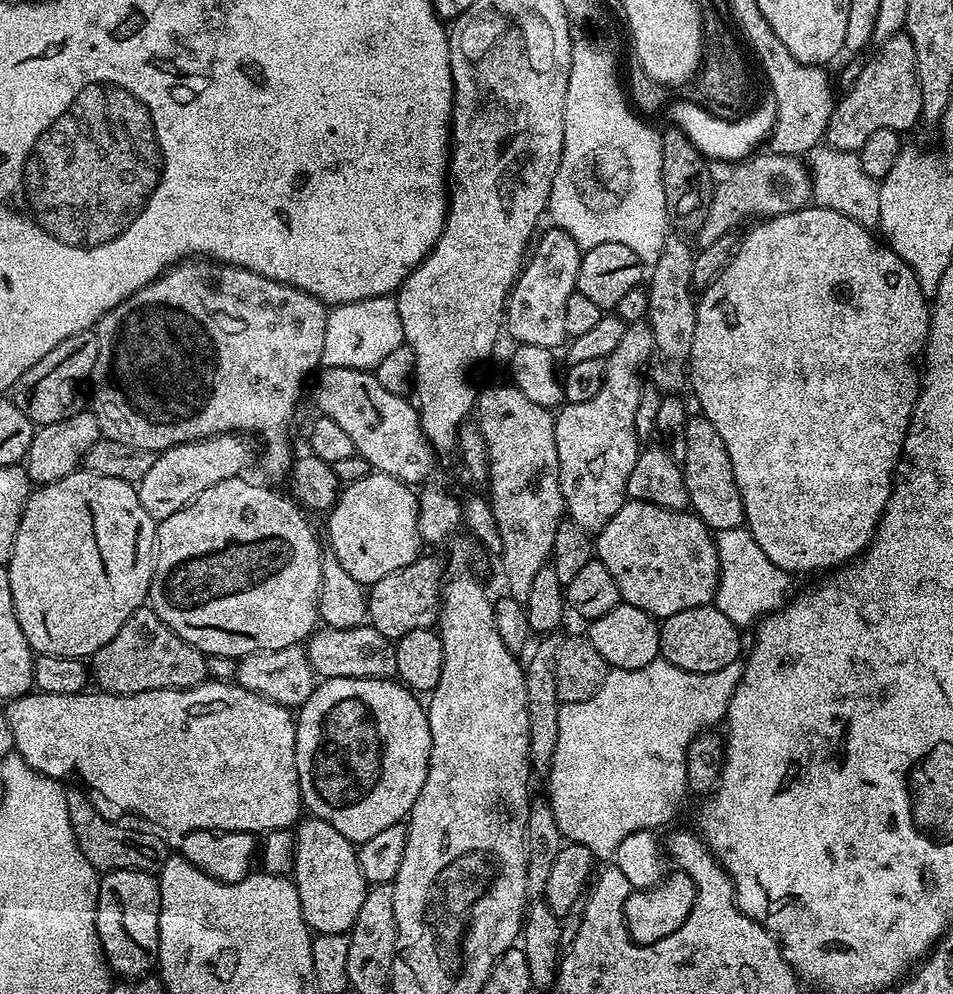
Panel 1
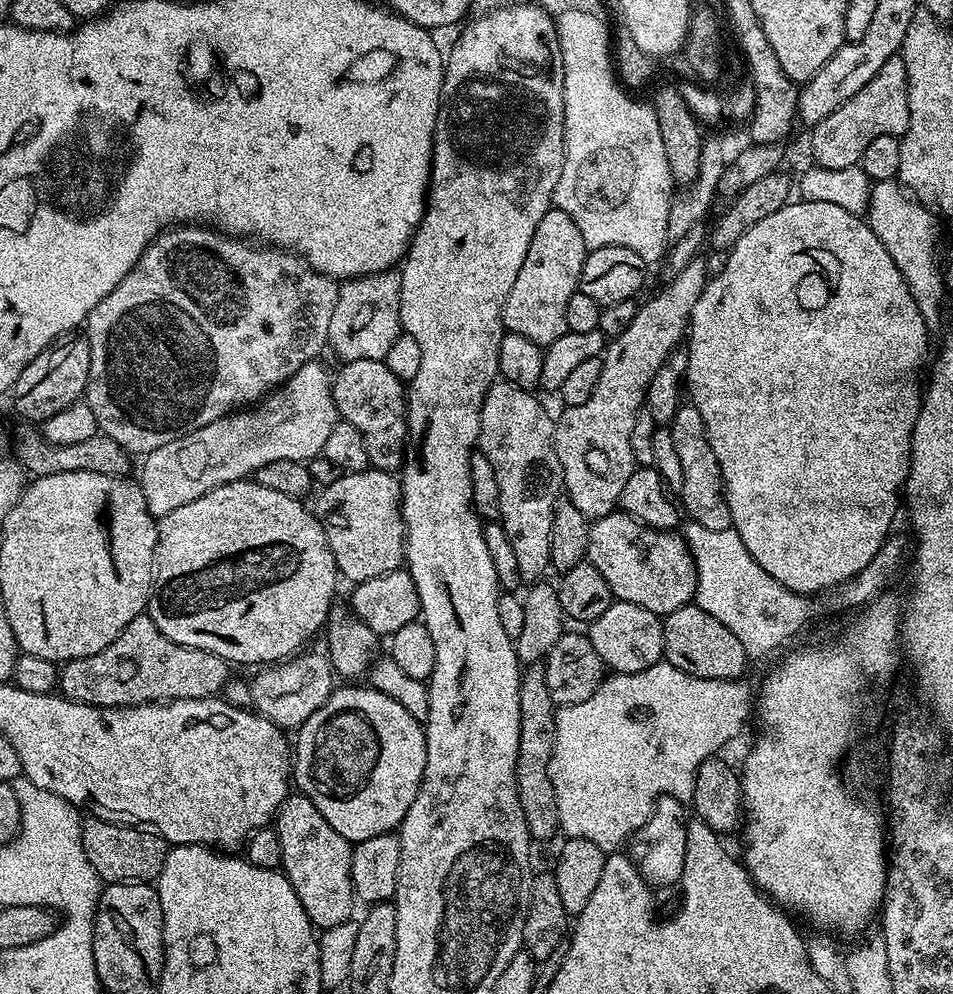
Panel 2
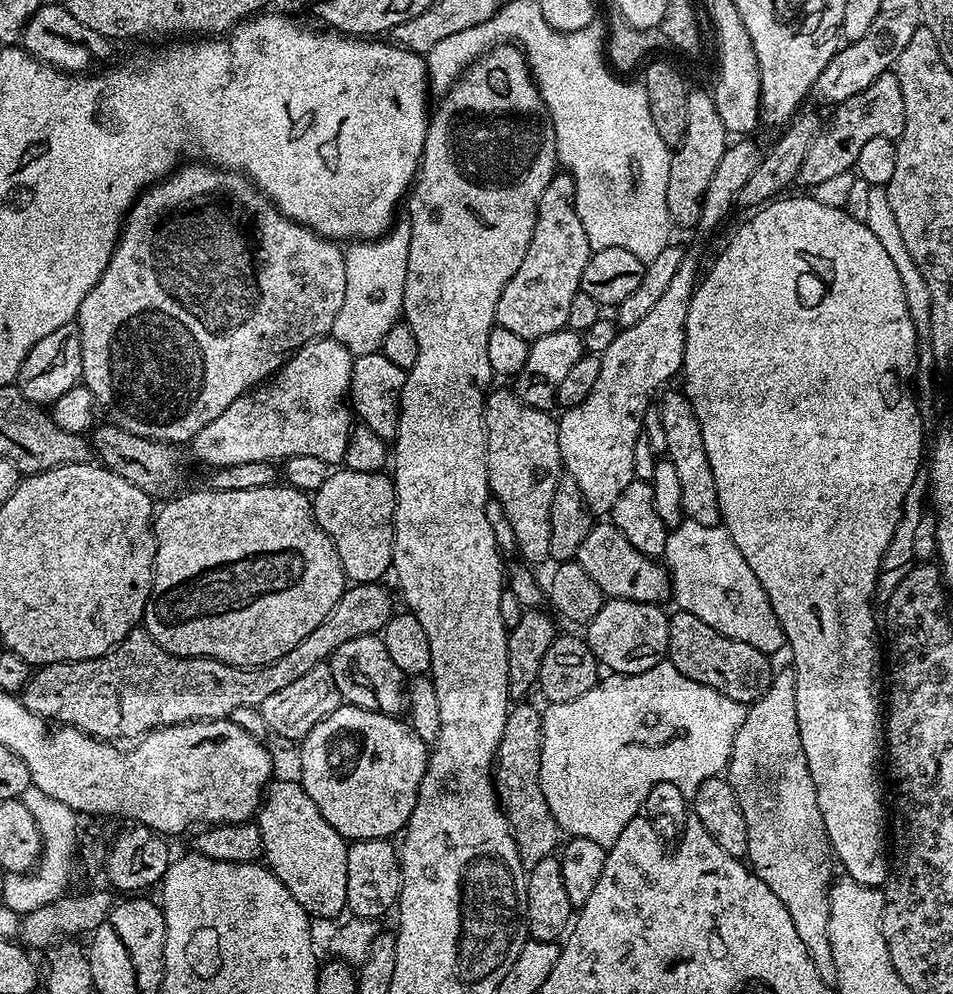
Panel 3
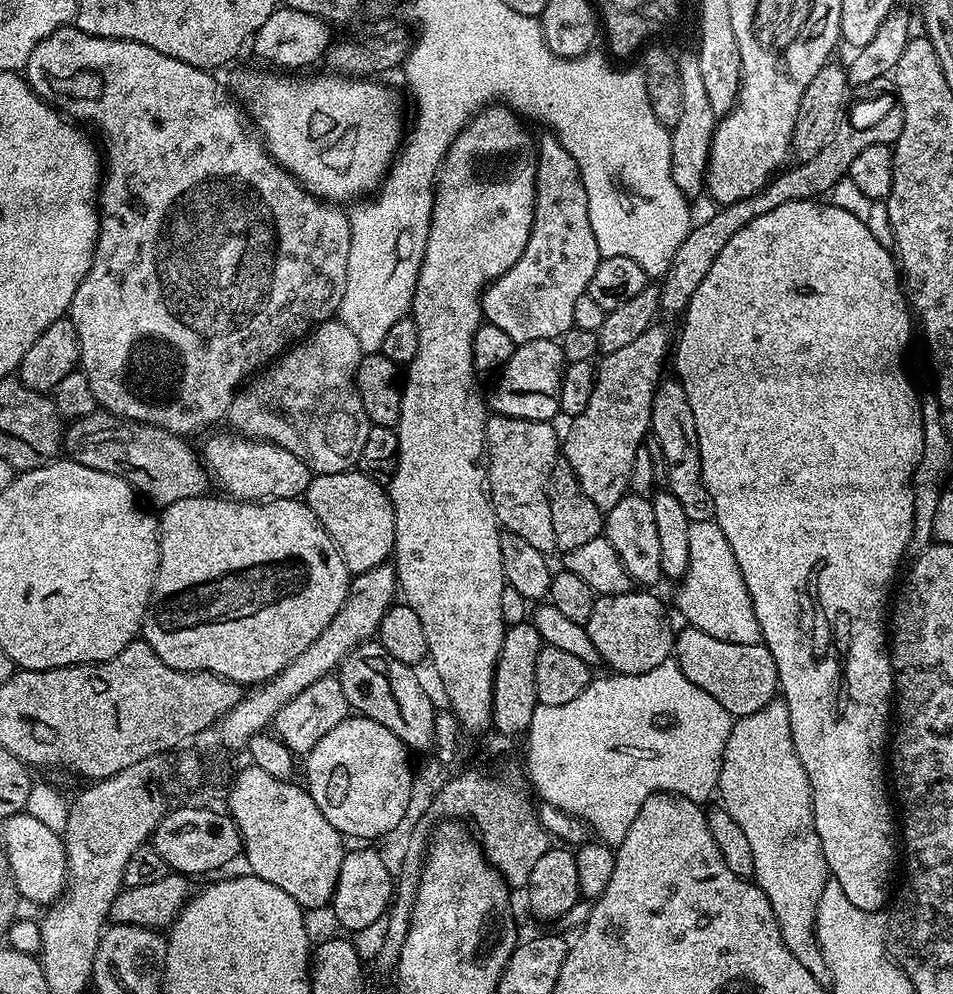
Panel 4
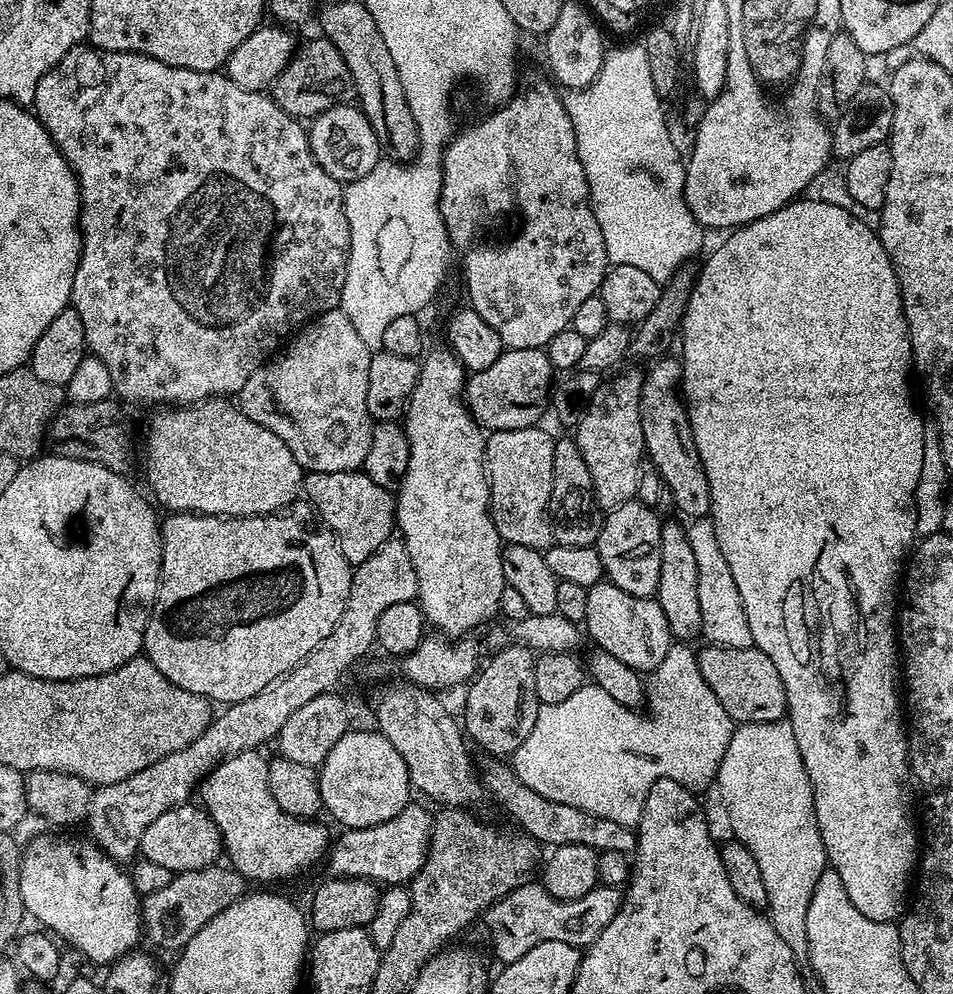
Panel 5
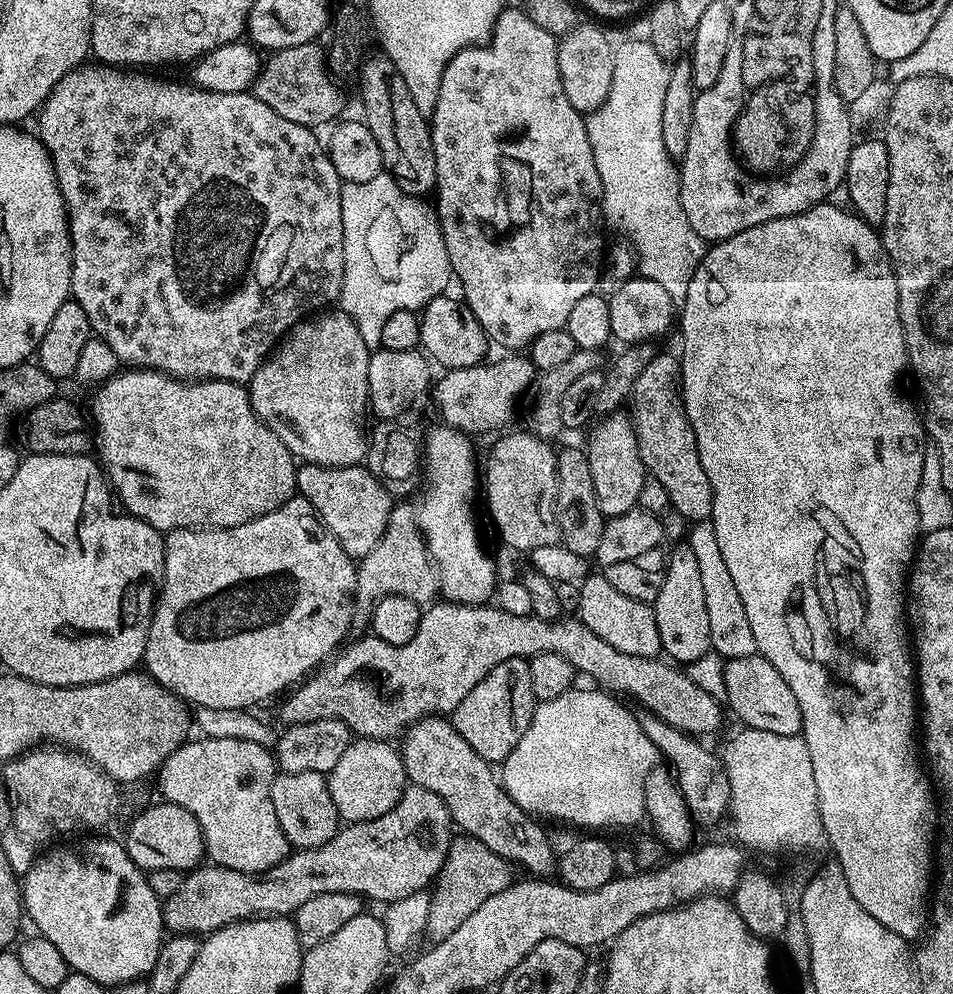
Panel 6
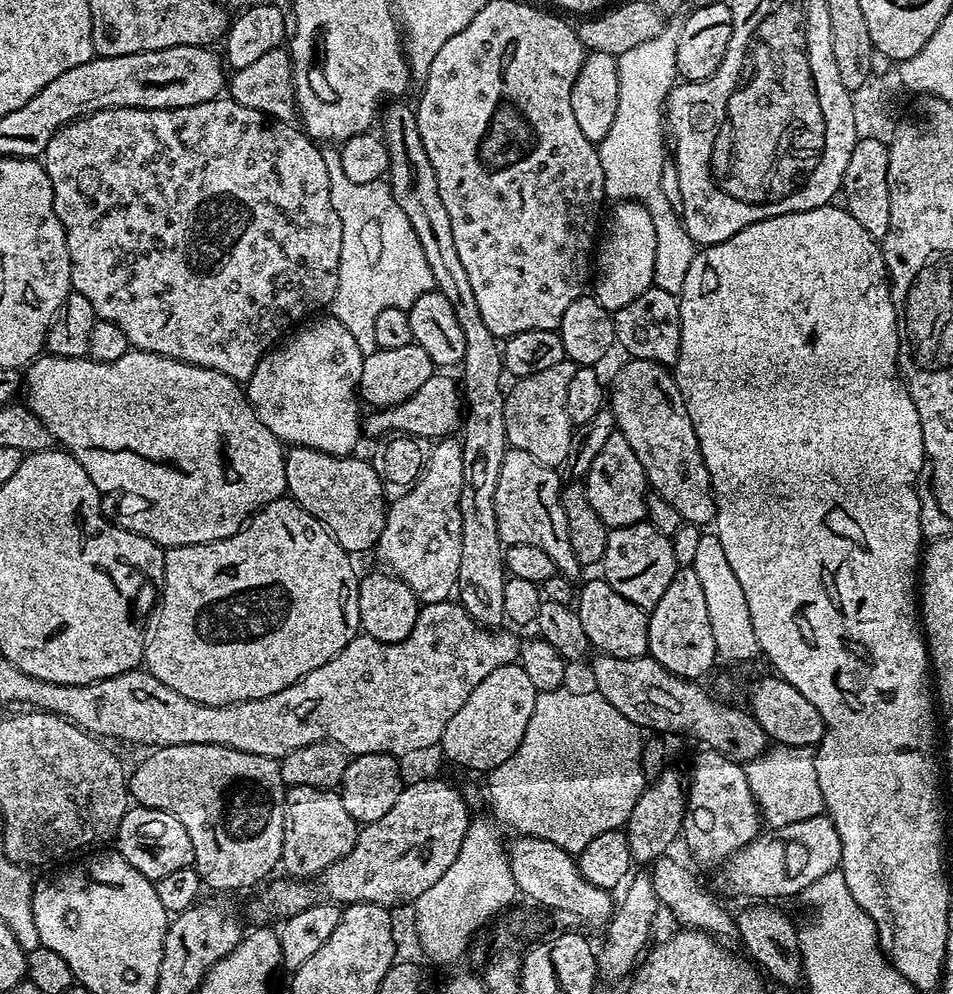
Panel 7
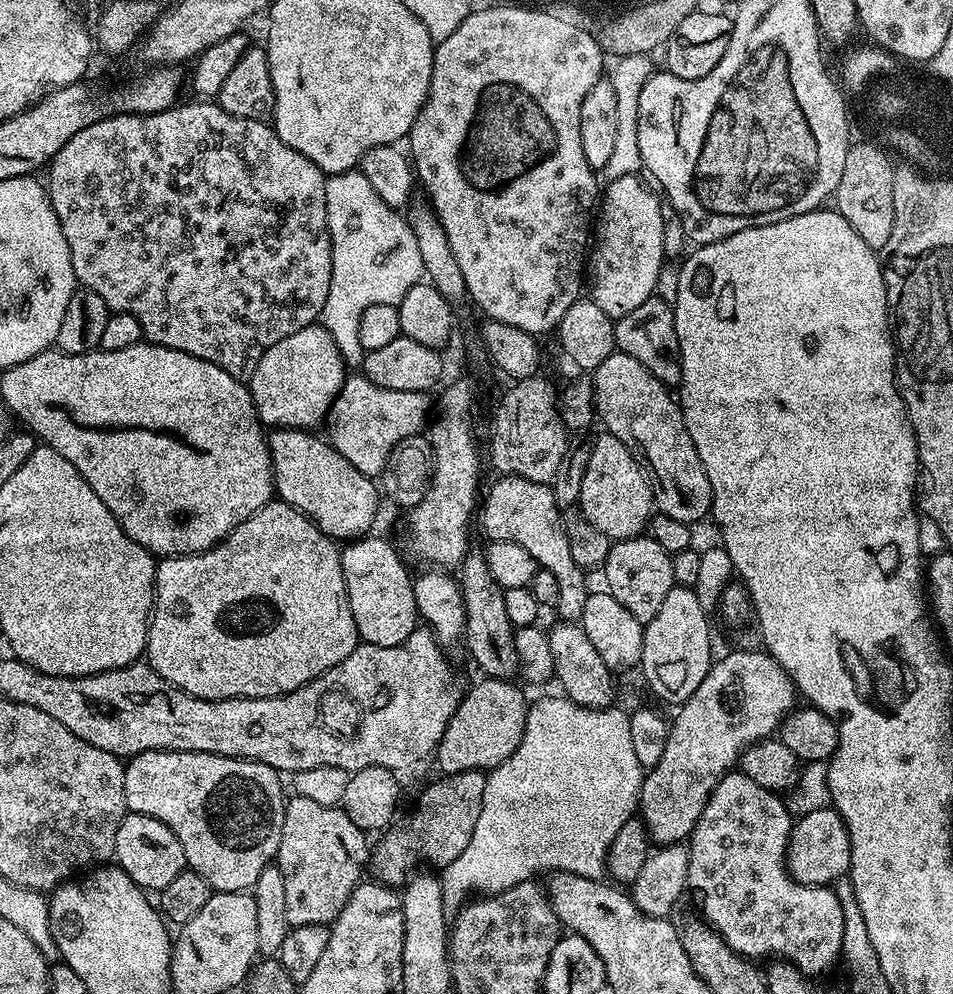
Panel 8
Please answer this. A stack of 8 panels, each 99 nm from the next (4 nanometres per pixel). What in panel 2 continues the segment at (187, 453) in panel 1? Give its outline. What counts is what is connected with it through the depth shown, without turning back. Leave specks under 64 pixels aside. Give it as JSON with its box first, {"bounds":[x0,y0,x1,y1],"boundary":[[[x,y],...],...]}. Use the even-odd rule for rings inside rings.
{"bounds":[138,362,338,518],"boundary":[[[320,362],[302,366],[289,380],[273,388],[263,400],[243,410],[229,412],[227,416],[210,422],[210,426],[202,426],[202,430],[182,434],[182,438],[174,438],[174,442],[166,442],[166,446],[158,446],[158,450],[147,453],[143,457],[144,465],[140,468],[138,483],[150,514],[157,518],[170,514],[170,510],[178,510],[178,506],[186,506],[186,502],[194,502],[194,498],[202,498],[202,494],[218,486],[251,477],[270,462],[307,462],[321,455],[326,446],[326,438],[330,435],[330,430],[334,430],[338,419],[332,378],[333,373],[327,372]]]}

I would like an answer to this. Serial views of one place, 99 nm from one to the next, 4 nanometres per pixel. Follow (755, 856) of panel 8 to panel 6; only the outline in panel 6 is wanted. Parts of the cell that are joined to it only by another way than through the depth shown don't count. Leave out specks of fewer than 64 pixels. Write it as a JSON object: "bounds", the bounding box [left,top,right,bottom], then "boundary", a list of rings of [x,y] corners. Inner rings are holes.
{"bounds":[635,710,732,825],"boundary":[[[643,710],[635,713],[638,726],[650,742],[654,742],[657,753],[664,756],[667,767],[676,777],[676,785],[680,787],[682,798],[686,798],[688,811],[692,813],[692,819],[697,825],[716,824],[720,819],[727,817],[730,812],[732,799],[730,798],[730,782],[724,773],[724,762],[719,755],[716,756],[708,748],[703,748],[701,741],[695,736],[678,730],[666,722],[662,722],[651,712]]]}

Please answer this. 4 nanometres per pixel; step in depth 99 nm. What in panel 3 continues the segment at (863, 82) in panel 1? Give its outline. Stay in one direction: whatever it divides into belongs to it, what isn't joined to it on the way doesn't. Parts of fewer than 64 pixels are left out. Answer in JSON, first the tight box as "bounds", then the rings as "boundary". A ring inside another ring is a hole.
{"bounds":[799,71,906,190],"boundary":[[[895,71],[884,72],[873,84],[866,86],[854,98],[835,105],[832,125],[825,127],[812,139],[806,162],[802,162],[799,183],[811,190],[818,182],[827,182],[843,172],[852,172],[856,167],[858,153],[870,138],[896,140],[902,134],[906,122],[906,102],[902,102],[902,86],[898,86]]]}

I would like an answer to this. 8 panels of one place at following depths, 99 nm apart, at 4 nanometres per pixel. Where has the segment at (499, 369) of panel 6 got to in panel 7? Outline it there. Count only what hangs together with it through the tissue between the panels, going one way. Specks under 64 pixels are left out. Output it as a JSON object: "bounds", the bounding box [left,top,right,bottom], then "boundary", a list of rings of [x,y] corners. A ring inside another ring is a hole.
{"bounds":[362,374,462,438],"boundary":[[[434,374],[426,378],[426,383],[415,394],[410,394],[406,402],[398,402],[389,408],[372,410],[363,417],[362,432],[365,437],[384,438],[389,434],[405,436],[427,436],[448,438],[462,424],[462,392],[448,374]]]}

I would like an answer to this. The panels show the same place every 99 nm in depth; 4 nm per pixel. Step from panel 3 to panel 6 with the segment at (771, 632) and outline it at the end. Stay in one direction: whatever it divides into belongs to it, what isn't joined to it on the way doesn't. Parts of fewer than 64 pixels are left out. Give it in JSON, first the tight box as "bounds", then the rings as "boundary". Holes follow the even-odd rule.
{"bounds":[686,523,757,661],"boundary":[[[693,523],[687,531],[686,546],[694,550],[698,570],[702,570],[702,595],[706,598],[706,614],[710,618],[711,651],[723,656],[725,661],[757,655],[754,633],[750,631],[742,598],[730,579],[730,570],[726,570],[726,562],[722,559],[722,550],[718,547],[718,537],[711,523]]]}

